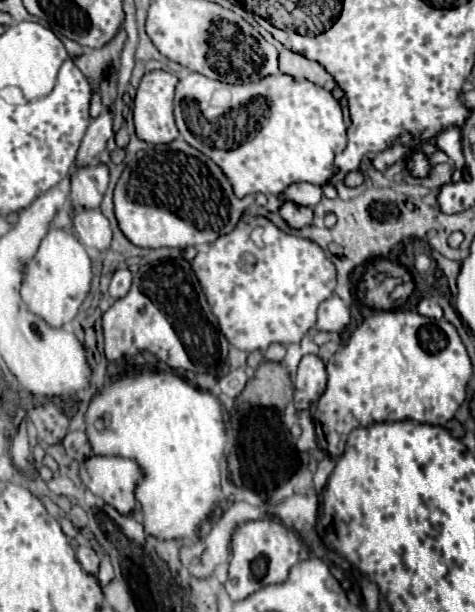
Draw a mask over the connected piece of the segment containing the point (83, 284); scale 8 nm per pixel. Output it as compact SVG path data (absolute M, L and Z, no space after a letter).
M50 228L42 238L34 258L24 264L24 282L22 282L22 298L30 312L42 316L50 326L68 324L76 314L80 304L90 292L90 284L94 278L92 258L80 240L60 228Z

